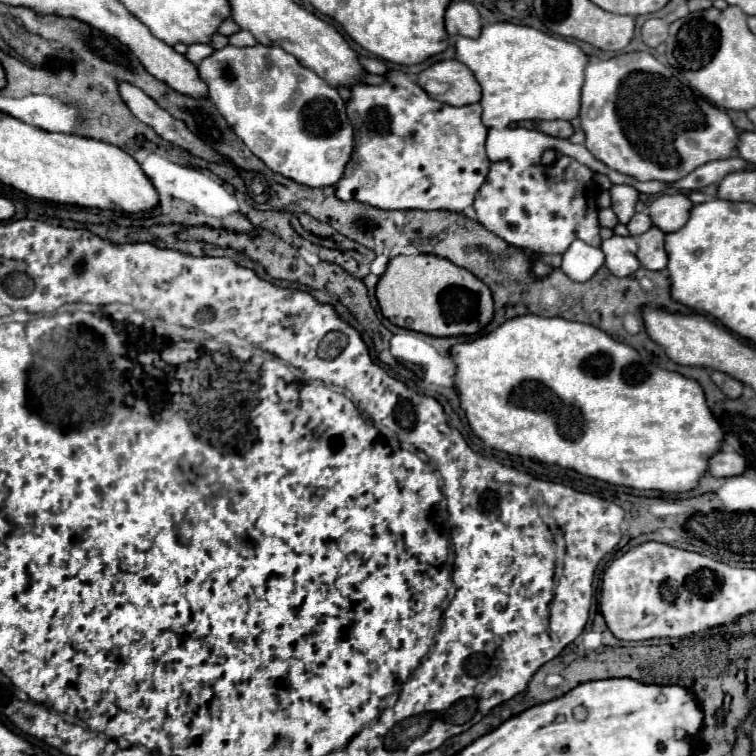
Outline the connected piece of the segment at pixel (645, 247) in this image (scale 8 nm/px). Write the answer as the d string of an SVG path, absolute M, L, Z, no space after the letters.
M650 228L646 234L638 236L638 260L648 270L664 270L668 264L668 254L664 250L664 232L660 228Z

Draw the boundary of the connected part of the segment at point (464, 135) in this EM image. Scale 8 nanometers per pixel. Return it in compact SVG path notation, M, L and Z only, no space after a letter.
M392 70L386 74L386 84L382 84L382 86L366 86L366 84L352 86L352 96L346 106L346 112L350 114L350 120L354 122L356 136L354 136L354 154L346 166L348 174L344 172L342 180L336 184L338 198L342 198L342 200L354 198L358 202L378 206L382 210L454 210L454 212L464 212L468 206L472 206L474 194L478 192L478 186L482 186L482 182L486 180L486 170L490 166L490 160L488 160L486 148L484 148L488 128L480 120L480 114L482 114L480 104L468 104L468 106L460 106L460 108L442 104L438 100L432 100L414 80L410 80L410 76L406 76L400 70Z

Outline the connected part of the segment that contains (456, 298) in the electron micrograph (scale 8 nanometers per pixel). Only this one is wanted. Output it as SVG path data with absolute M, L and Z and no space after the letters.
M434 254L396 256L376 286L382 314L396 326L428 336L478 334L494 318L490 288L466 268Z

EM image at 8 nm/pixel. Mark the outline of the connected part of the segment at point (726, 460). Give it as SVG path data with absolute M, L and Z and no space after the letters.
M718 452L714 458L710 458L710 470L708 474L728 478L728 476L740 476L746 472L746 458L736 452Z

